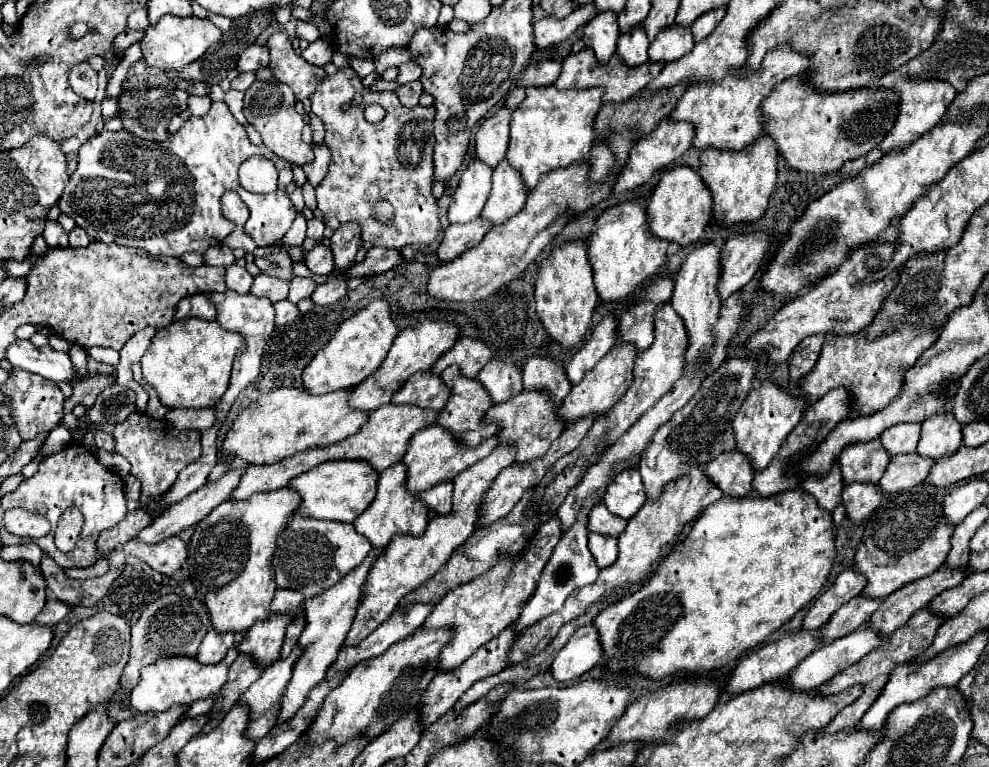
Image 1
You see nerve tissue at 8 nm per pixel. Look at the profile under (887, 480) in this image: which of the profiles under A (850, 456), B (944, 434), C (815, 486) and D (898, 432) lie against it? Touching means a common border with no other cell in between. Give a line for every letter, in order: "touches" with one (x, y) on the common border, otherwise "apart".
A: touches (884, 470)
B: touches (924, 456)
C: apart
D: touches (903, 453)

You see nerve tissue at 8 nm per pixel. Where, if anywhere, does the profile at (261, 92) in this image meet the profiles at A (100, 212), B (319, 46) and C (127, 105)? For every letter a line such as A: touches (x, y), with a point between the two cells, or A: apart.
A: touches (276, 154)
B: apart
C: apart

